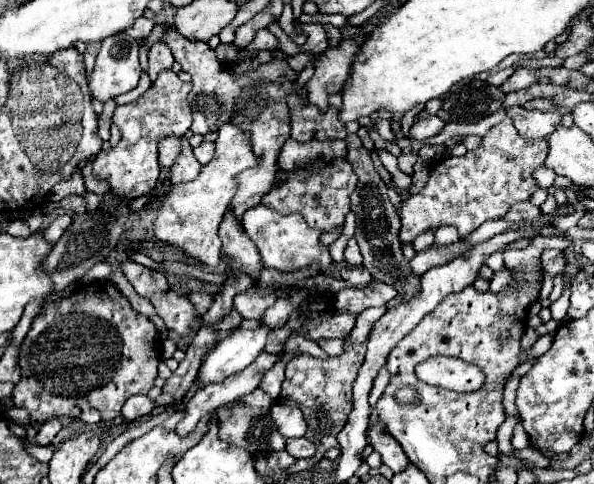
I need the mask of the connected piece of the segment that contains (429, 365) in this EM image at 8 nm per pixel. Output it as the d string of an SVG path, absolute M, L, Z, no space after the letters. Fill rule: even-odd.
M429 357L429 361L425 361L425 363L421 361L421 363L415 367L415 375L417 375L421 381L433 385L433 387L453 391L475 391L475 389L481 389L481 385L485 383L483 373L481 373L475 365L463 363L463 361L459 361L457 357Z

